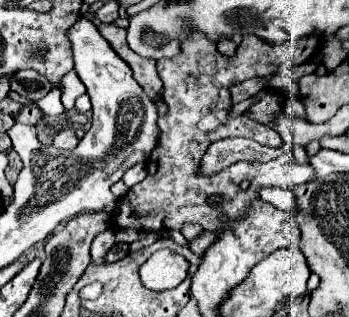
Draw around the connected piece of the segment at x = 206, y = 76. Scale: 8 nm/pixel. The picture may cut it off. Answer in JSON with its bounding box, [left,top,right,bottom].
[111,34,314,232]

